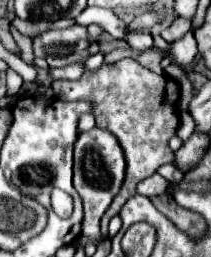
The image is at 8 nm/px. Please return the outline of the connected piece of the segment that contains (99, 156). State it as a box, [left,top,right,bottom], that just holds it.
[73,126,125,240]

